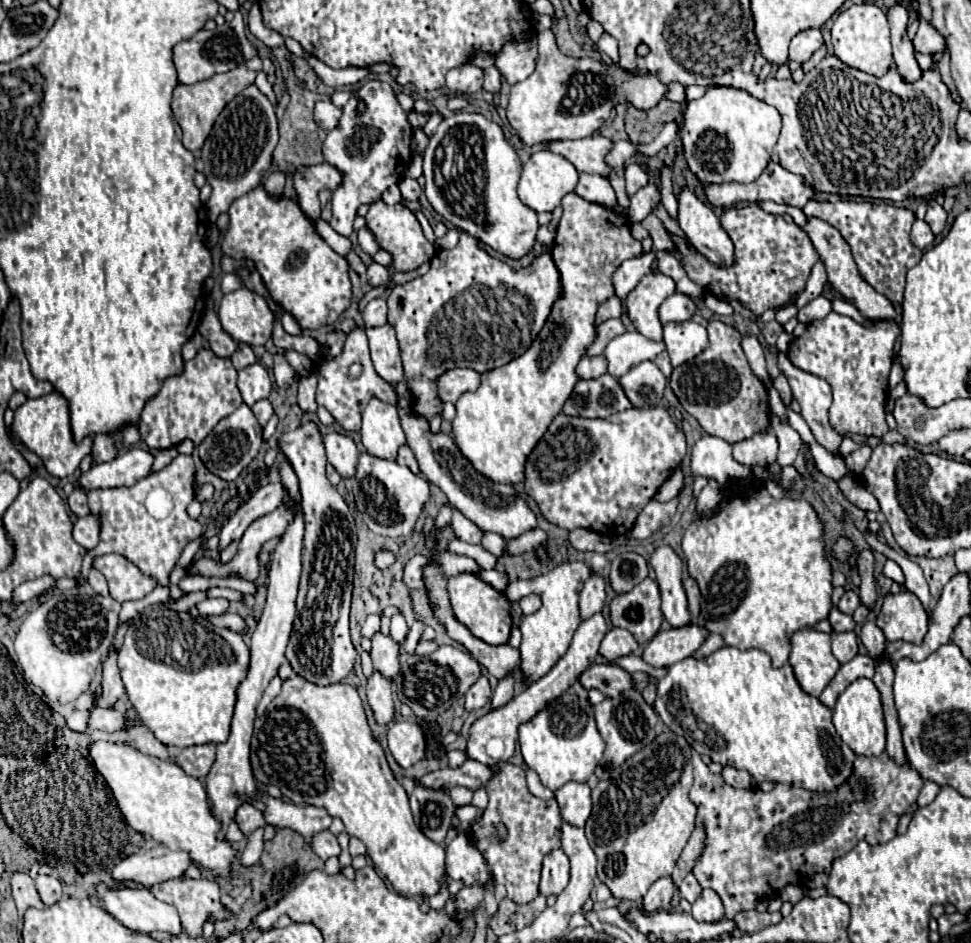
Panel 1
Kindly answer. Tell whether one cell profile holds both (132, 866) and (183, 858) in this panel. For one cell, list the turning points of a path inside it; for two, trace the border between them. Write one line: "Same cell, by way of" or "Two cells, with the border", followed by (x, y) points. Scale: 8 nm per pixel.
Same cell, by way of (157, 863)

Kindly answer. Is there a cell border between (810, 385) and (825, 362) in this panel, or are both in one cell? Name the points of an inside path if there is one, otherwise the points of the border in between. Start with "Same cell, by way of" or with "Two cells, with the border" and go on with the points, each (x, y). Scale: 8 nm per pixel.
Two cells, with the border (787, 352), (787, 357), (795, 367), (825, 379), (831, 386), (832, 405), (829, 409), (828, 420), (831, 427), (838, 433)

